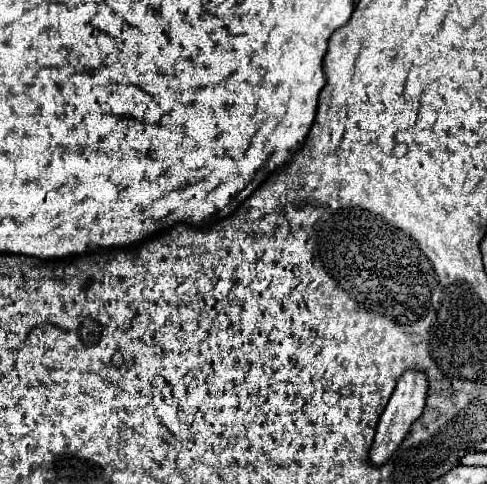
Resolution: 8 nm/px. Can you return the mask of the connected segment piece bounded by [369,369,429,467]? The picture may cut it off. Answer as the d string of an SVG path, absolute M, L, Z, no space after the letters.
M407 369L399 381L397 381L397 387L379 419L379 425L377 425L377 433L375 433L375 441L371 445L371 463L373 467L381 467L385 465L393 453L397 451L397 447L401 445L401 441L407 437L407 433L411 431L411 425L423 415L425 411L425 405L427 405L427 391L429 391L429 379L423 371L419 369Z

